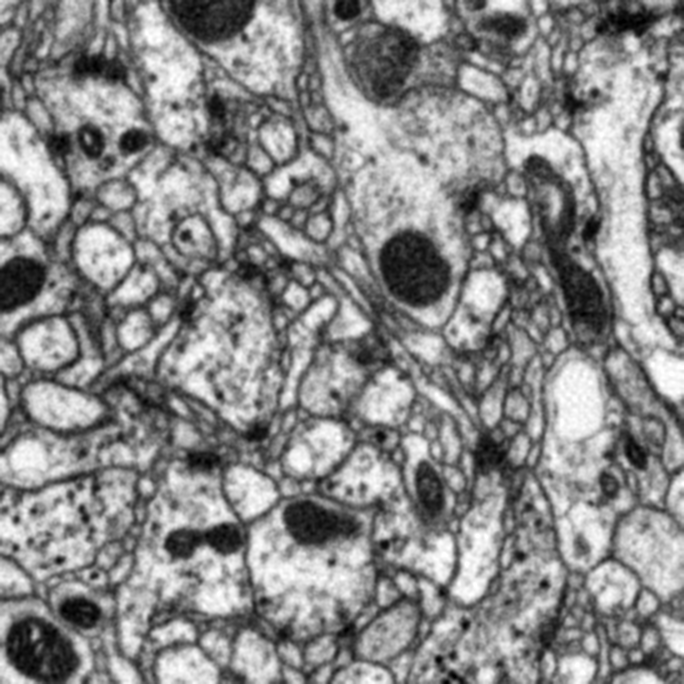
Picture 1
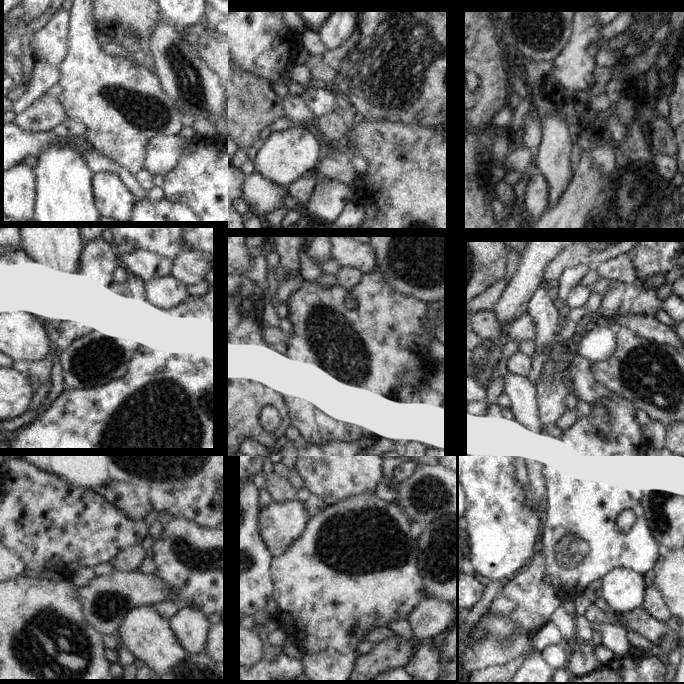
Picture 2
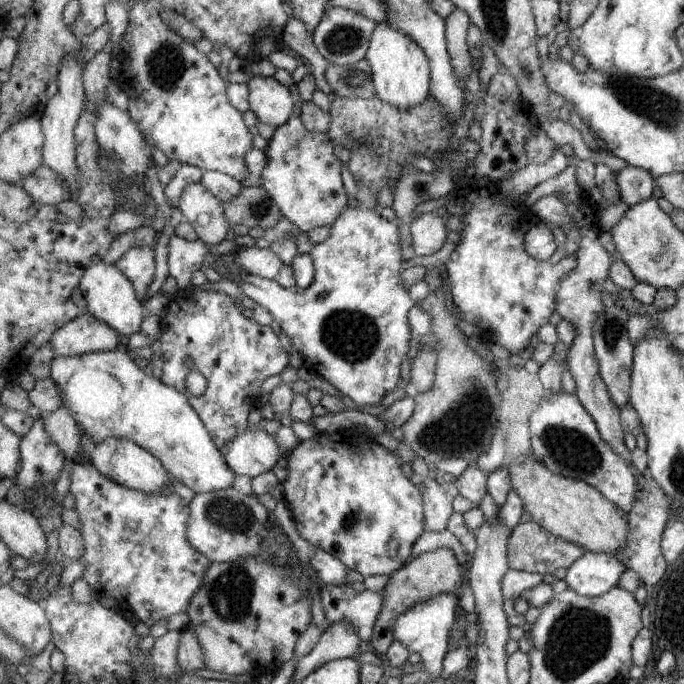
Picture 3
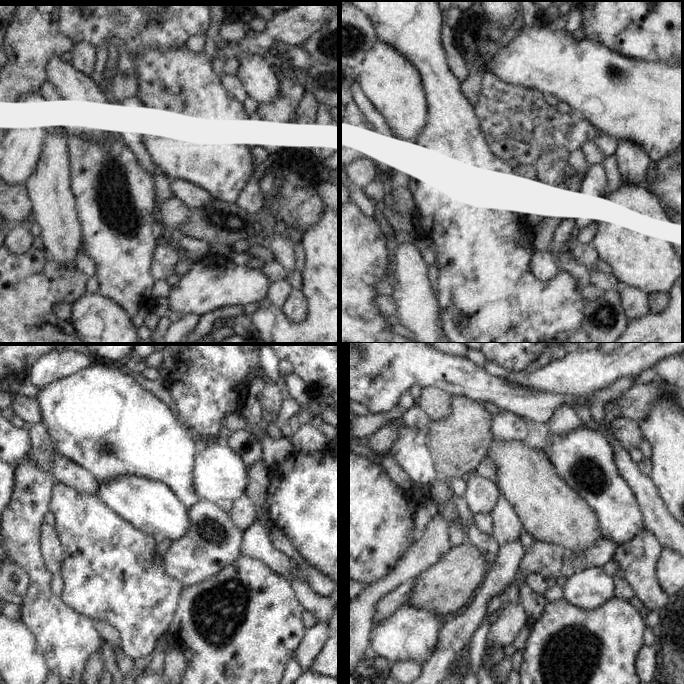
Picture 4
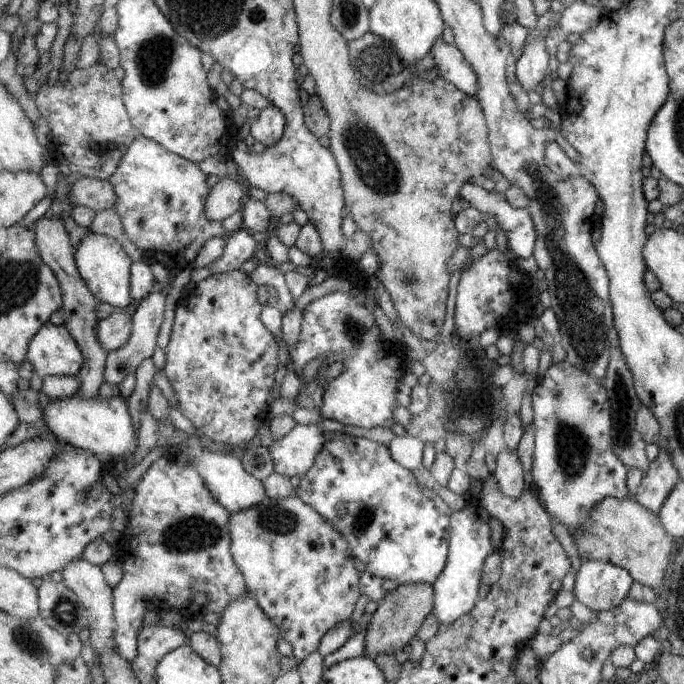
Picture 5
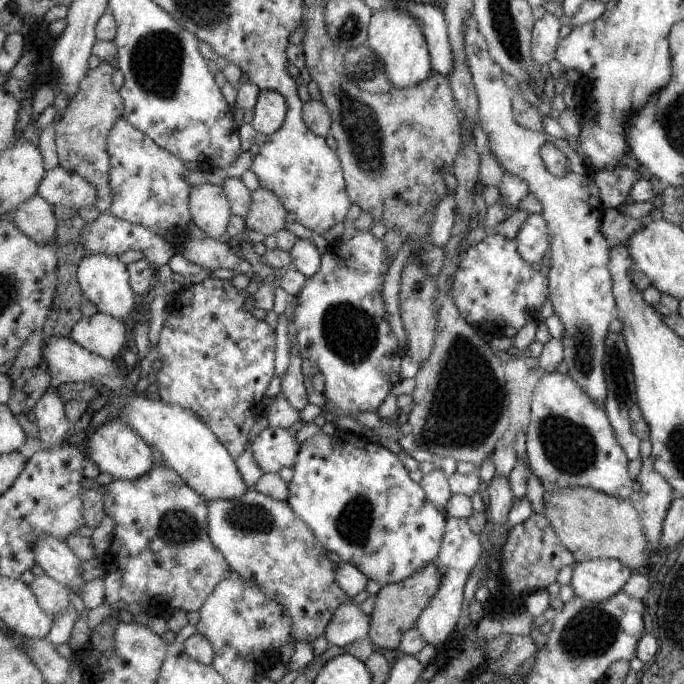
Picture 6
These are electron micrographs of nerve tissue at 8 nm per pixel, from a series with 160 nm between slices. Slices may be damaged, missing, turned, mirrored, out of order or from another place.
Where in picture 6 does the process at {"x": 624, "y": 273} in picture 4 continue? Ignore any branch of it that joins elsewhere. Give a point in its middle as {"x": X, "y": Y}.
{"x": 667, "y": 255}

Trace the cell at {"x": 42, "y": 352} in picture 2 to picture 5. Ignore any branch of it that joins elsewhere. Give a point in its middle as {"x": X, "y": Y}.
{"x": 54, "y": 352}

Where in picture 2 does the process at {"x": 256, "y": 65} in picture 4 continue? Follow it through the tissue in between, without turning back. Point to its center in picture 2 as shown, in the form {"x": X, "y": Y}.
{"x": 291, "y": 152}

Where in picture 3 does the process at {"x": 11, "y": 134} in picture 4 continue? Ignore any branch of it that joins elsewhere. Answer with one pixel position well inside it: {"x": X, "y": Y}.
{"x": 19, "y": 153}

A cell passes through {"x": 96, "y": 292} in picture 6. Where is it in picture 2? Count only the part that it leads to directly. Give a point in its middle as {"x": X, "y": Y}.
{"x": 115, "y": 199}

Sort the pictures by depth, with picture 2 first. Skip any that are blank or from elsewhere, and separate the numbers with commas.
2, 1, 5, 6, 3, 4

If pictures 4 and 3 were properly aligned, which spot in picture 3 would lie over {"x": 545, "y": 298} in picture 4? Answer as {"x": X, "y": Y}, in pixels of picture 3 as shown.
{"x": 551, "y": 281}

